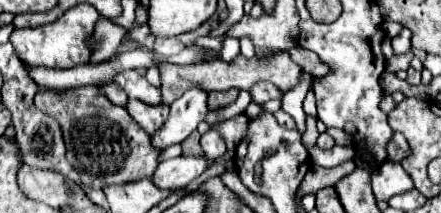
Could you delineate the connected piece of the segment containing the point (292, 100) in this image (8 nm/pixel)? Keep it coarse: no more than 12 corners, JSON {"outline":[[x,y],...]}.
{"outline":[[303,72],[299,84],[285,92],[281,110],[295,118],[301,134],[301,104],[314,77]]}

